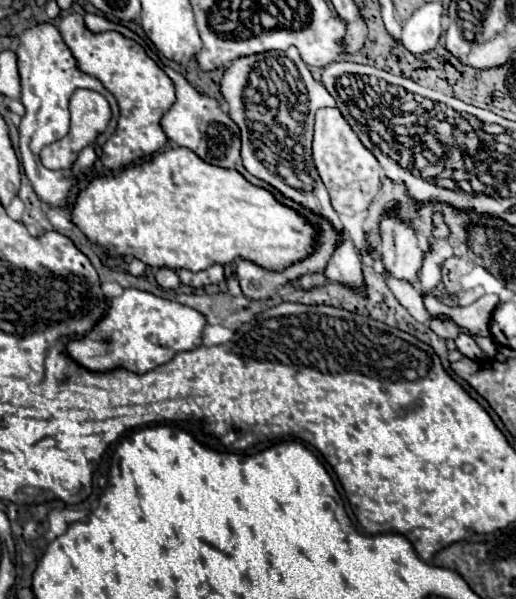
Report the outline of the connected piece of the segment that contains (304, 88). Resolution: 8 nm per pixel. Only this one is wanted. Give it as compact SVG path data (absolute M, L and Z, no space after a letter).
M288 48L286 52L262 52L248 58L238 58L224 72L220 86L230 106L228 110L230 118L242 130L244 168L256 178L280 190L290 200L300 202L308 210L326 216L336 228L342 230L340 248L334 252L332 260L328 262L324 276L330 282L350 286L354 290L364 290L360 256L354 252L348 232L344 230L334 208L330 206L326 186L322 184L312 160L314 114L322 106L336 106L336 100L328 94L324 86L320 86L312 78L308 66L302 62L296 48Z

